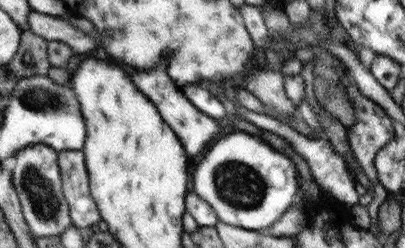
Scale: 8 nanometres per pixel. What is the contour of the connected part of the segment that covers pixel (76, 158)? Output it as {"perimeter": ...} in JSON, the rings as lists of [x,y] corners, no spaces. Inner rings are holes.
{"perimeter":[[[59,151],[57,162],[62,177],[62,192],[68,202],[73,226],[81,229],[98,224],[101,216],[89,191],[89,173],[84,152]]]}

